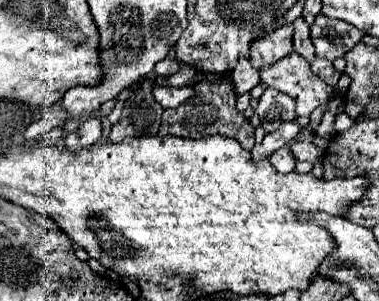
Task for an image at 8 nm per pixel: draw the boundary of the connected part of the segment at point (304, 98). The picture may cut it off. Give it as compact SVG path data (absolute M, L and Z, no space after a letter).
M291 52L283 60L261 68L259 74L265 86L275 88L295 100L297 116L309 116L333 94L333 88L315 76L309 62L297 52Z

